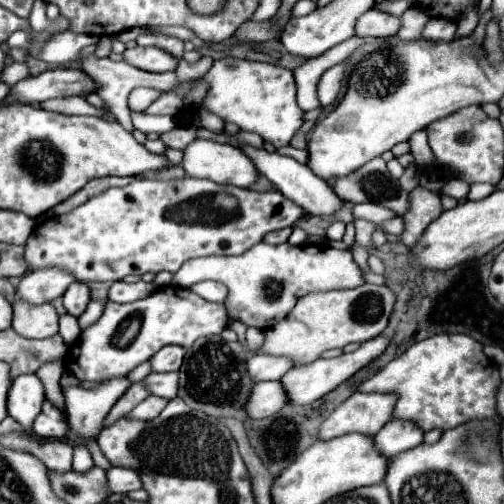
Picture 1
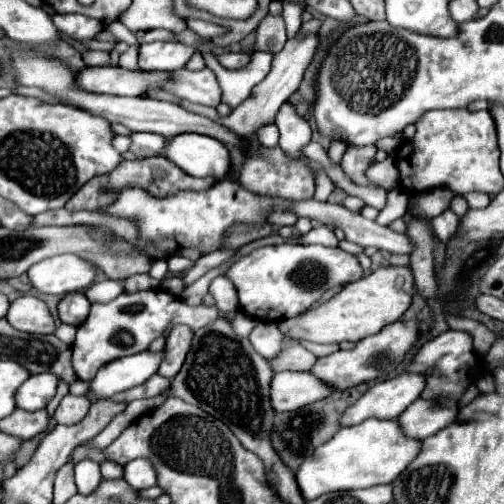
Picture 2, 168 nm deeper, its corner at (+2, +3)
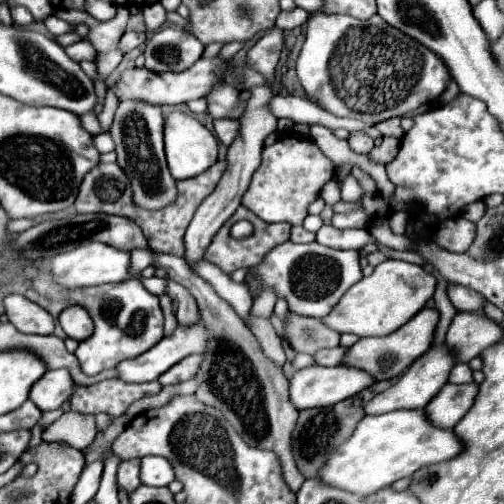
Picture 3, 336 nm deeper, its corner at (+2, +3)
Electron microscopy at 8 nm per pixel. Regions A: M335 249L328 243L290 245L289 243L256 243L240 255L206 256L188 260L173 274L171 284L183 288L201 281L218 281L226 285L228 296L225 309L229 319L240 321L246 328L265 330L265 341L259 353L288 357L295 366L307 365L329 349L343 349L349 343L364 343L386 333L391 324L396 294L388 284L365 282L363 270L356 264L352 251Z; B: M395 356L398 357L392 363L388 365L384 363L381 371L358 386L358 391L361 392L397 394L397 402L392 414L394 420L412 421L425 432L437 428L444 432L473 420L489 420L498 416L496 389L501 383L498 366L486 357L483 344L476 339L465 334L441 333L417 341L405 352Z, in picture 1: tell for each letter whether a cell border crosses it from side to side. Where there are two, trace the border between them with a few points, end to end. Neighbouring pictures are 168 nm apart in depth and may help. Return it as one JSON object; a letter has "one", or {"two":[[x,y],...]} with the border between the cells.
{"A":{"two":[[364,283],[352,288],[309,292],[295,303],[286,316],[265,330]]},"B":"one"}

